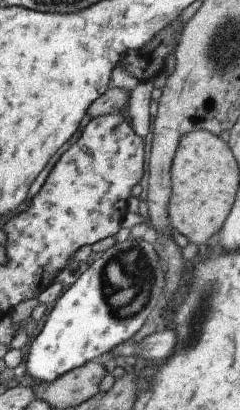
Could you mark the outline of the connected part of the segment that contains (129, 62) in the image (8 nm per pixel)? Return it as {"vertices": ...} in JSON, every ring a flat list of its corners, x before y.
{"vertices":[[180,17,174,19,174,22,156,33,142,48,127,50,120,65,139,82,153,81,165,71,167,57,176,50,184,25]]}

